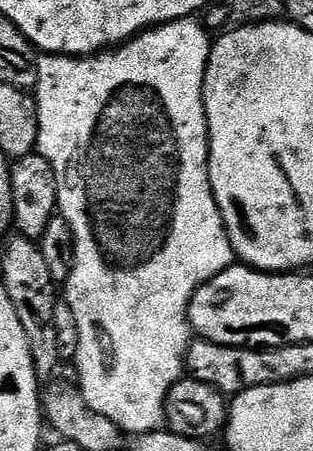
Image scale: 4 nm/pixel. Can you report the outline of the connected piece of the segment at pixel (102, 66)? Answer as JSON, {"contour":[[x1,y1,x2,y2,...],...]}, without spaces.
{"contour":[[182,17,124,41,110,51,96,53,90,57,65,57,43,55,39,59,39,78,33,90,35,106,39,112,39,144,37,151,53,167,57,175,58,212,73,227,75,236,75,266,65,283,65,300,73,309,80,328,73,367,79,372,77,385,82,390,89,407,101,415,108,416,128,435,162,430,165,425,167,392,179,382,185,373,187,349,193,340,193,330,187,319,187,308,193,295,213,275,225,271,236,260,235,248,223,225,223,216,213,195,211,176,207,162,211,147,207,135,207,112,203,102,203,84,207,74,207,64,213,37,202,20,195,17]]}

